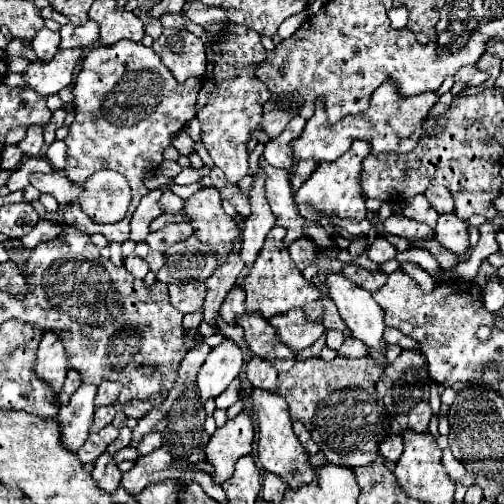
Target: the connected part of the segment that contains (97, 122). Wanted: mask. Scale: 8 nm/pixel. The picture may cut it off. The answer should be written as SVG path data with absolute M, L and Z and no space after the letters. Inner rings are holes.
M118 41L116 45L110 47L96 47L90 49L82 61L82 67L76 75L74 81L74 103L76 103L76 119L70 125L70 133L64 139L64 143L68 145L68 161L64 167L66 177L70 177L72 181L84 181L88 179L94 171L98 169L112 169L122 173L132 189L132 203L128 207L126 217L116 223L116 225L98 225L94 223L90 217L86 217L82 213L82 209L78 205L66 205L64 207L64 221L70 225L76 225L80 231L84 233L102 233L108 241L116 241L122 243L128 239L130 235L130 219L132 213L138 205L138 201L148 193L146 185L144 185L144 177L154 171L160 163L162 163L162 151L170 145L172 135L176 135L194 115L196 115L196 97L198 97L198 89L200 89L200 77L188 77L184 83L176 83L176 79L172 77L172 73L162 65L160 57L156 57L156 53L148 47L144 47L142 43L134 43L134 41Z

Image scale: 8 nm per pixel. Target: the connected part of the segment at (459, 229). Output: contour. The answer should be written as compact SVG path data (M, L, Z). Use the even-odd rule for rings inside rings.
M440 215L434 239L448 251L464 257L468 251L468 223L456 215Z

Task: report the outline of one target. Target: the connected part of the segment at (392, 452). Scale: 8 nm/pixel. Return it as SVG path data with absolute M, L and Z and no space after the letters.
M390 437L380 445L380 455L388 461L396 461L402 453L402 437Z

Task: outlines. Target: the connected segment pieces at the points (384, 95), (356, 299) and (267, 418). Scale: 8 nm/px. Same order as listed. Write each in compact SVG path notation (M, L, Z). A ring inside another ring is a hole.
M384 83L378 87L378 91L372 93L372 103L366 113L360 115L348 115L344 121L338 121L336 125L330 125L326 119L324 109L318 105L314 117L306 123L302 135L290 143L292 147L292 161L304 161L304 159L316 159L316 161L334 161L336 157L344 155L346 149L354 139L364 139L372 145L372 155L380 153L410 153L420 137L422 137L422 121L426 119L430 107L438 101L436 93L420 93L416 97L400 97L396 93L396 85Z
M330 273L328 275L328 295L330 295L330 299L336 303L336 307L338 307L338 311L340 311L340 317L344 319L344 323L346 323L346 327L350 329L350 333L352 333L352 337L356 337L356 339L360 339L366 347L368 347L368 355L376 361L376 363L384 363L386 361L386 347L388 347L388 343L384 341L384 337L382 337L382 333L384 333L384 311L380 309L380 305L372 299L372 295L368 293L368 291L364 291L364 289L360 289L358 285L352 285L352 281L348 281L346 277L342 277L342 275L336 275L336 273Z
M254 389L246 393L246 399L250 401L250 409L258 421L258 461L266 471L278 473L290 487L300 487L306 481L312 481L312 465L308 463L308 457L298 443L294 431L292 431L292 419L288 415L288 405L284 397L264 391L264 389Z

